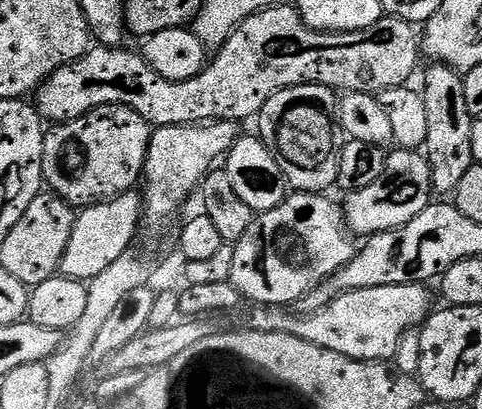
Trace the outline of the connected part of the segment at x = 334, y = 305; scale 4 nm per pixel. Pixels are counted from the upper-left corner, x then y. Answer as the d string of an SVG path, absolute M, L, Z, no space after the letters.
M424 284L396 285L395 287L367 287L363 291L336 294L322 309L306 312L305 317L285 317L286 310L271 305L257 305L249 313L248 328L255 333L290 333L299 339L307 339L307 343L315 343L315 347L335 351L339 355L347 355L356 361L384 361L396 358L401 341L418 327L424 325L434 308L433 297Z

